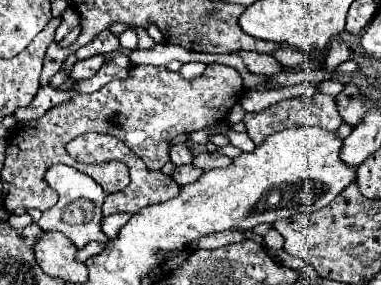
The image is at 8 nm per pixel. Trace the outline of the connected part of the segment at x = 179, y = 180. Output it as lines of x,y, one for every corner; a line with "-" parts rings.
192,164
176,166
176,170
174,170
174,174
172,174
172,180
174,180
178,186
184,186
184,184
190,184
190,182
198,180
198,176
200,176
202,172
204,172
204,170
194,168

